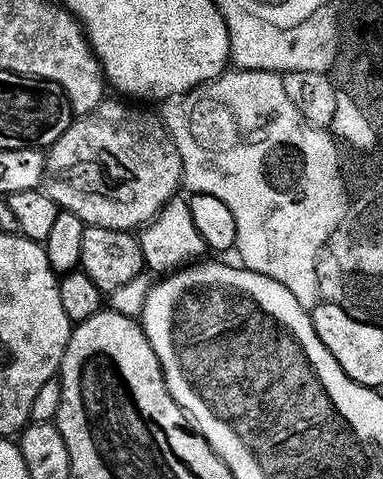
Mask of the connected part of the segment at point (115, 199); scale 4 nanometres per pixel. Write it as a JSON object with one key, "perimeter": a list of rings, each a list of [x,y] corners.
{"perimeter":[[[104,98],[100,104],[95,107],[93,112],[84,116],[75,116],[71,124],[65,130],[65,134],[61,134],[57,138],[57,142],[53,142],[51,147],[45,152],[45,172],[48,177],[51,176],[55,181],[49,187],[49,194],[53,198],[53,202],[59,205],[64,212],[72,212],[82,218],[84,225],[87,226],[105,226],[109,230],[121,230],[122,232],[131,232],[132,230],[142,229],[151,223],[159,211],[166,206],[170,200],[176,199],[178,188],[183,184],[183,163],[181,162],[181,154],[177,150],[177,146],[173,142],[173,138],[167,132],[167,128],[163,124],[162,119],[158,115],[150,116],[147,112],[142,112],[139,108],[126,108],[122,104],[122,99],[111,100]]]}

